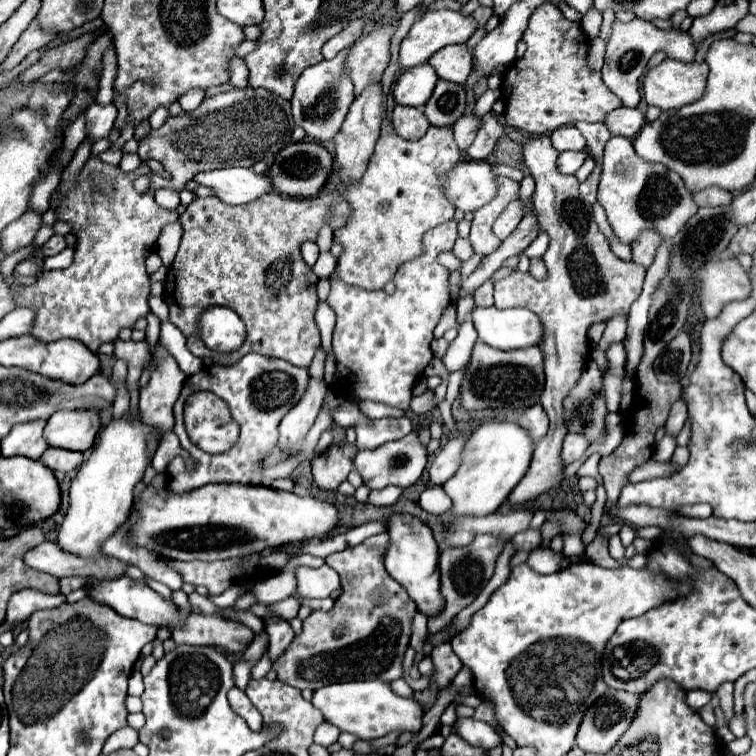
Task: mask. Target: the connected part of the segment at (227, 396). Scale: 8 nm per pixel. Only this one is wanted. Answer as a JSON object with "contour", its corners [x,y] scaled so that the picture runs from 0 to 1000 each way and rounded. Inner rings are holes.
{"contour":[[[341,467],[325,470],[320,478],[315,478],[307,485],[278,483],[278,485],[270,485],[267,491],[262,491],[259,496],[249,499],[243,504],[243,515],[241,515],[241,520],[230,536],[230,554],[233,554],[230,573],[238,581],[238,591],[257,610],[257,620],[249,623],[249,615],[246,615],[241,602],[230,604],[220,620],[220,636],[222,636],[220,644],[228,652],[238,655],[238,652],[249,652],[254,647],[270,644],[275,639],[320,639],[320,642],[328,642],[333,628],[347,620],[347,612],[354,604],[354,599],[360,599],[360,594],[365,591],[368,562],[370,562],[373,552],[397,530],[397,525],[405,517],[405,509],[407,509],[407,491],[405,488],[389,485],[381,478],[357,475],[357,472],[349,472]],[[259,517],[280,517],[294,530],[299,530],[299,536],[307,546],[307,554],[317,565],[315,583],[310,586],[307,594],[302,594],[296,599],[278,602],[278,599],[272,599],[257,589],[249,589],[241,541],[243,541],[246,525],[259,520]]]}

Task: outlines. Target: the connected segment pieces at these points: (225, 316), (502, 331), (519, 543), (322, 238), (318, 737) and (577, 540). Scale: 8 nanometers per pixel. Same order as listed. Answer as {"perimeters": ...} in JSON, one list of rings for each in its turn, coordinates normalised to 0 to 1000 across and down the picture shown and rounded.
{"perimeters":[[[[272,406],[262,419],[262,440],[270,456],[288,467],[307,467],[323,454],[325,433],[302,406]]],[[[630,406],[624,425],[635,451],[656,462],[690,462],[714,456],[717,430],[701,409]]],[[[696,700],[693,705],[685,705],[683,710],[677,710],[677,718],[683,724],[683,729],[704,729],[714,721],[714,702],[704,702],[704,700]]],[[[429,298],[429,300],[423,303],[418,324],[421,324],[426,332],[437,332],[437,327],[439,327],[439,303],[437,303],[437,298]]],[[[426,954],[426,956],[421,959],[421,964],[418,964],[415,983],[426,985],[426,988],[434,988],[434,985],[439,985],[439,983],[447,980],[447,972],[450,972],[450,967],[447,967],[442,959],[437,959],[434,954]]],[[[765,705],[757,708],[746,708],[746,729],[747,735],[767,735],[772,731],[774,724]]]]}

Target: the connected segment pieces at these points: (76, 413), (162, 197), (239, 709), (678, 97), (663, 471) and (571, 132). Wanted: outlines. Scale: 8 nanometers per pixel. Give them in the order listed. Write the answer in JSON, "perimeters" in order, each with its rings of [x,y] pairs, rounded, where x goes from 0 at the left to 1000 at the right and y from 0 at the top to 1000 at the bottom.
{"perimeters":[[[[82,541],[63,554],[58,578],[63,589],[114,597],[124,589],[132,562],[132,546],[127,541]]],[[[212,250],[212,253],[209,253],[209,261],[206,261],[206,269],[209,269],[212,274],[217,274],[217,276],[230,279],[230,276],[238,271],[238,261],[235,261],[235,255],[228,253],[228,250]]],[[[307,909],[302,914],[302,927],[304,927],[304,935],[328,956],[328,962],[333,967],[344,967],[347,964],[347,946],[341,943],[341,938],[331,930],[331,925],[325,922],[323,914],[317,914],[315,909]]],[[[878,78],[852,102],[852,131],[876,147],[899,144],[931,126],[937,104],[934,83],[905,86],[892,78]]],[[[860,607],[857,612],[847,615],[844,620],[836,623],[833,628],[833,639],[844,639],[844,636],[862,636],[870,631],[886,631],[894,623],[894,615],[889,610],[884,612],[873,612],[868,607]]],[[[759,165],[741,168],[728,181],[730,181],[730,189],[738,200],[770,200],[770,197],[775,197],[775,184]]]]}

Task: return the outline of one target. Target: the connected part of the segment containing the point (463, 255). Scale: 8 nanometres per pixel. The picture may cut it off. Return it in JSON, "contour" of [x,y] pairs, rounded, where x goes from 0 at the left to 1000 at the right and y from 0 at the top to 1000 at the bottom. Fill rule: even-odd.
{"contour":[[[606,316],[603,324],[601,324],[601,337],[603,337],[608,345],[619,345],[619,343],[627,337],[622,319],[619,319],[619,316]]]}

